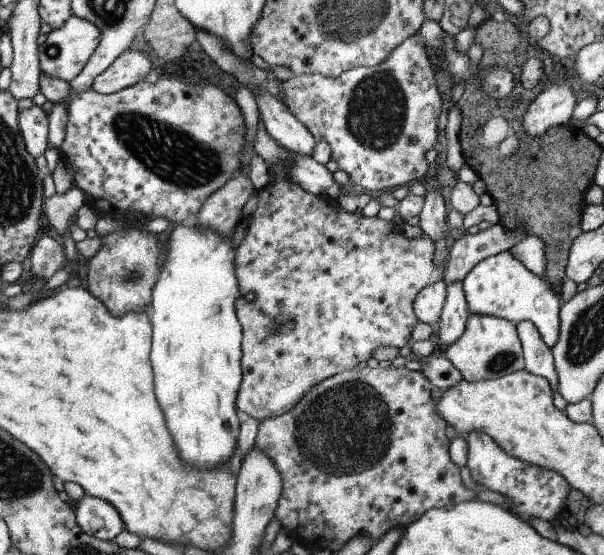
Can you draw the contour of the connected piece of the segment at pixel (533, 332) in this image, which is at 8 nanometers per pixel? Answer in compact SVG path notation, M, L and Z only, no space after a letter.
M521 321L516 324L516 329L523 351L526 372L546 378L551 387L556 389L558 374L552 352L544 344L538 328L530 321Z

